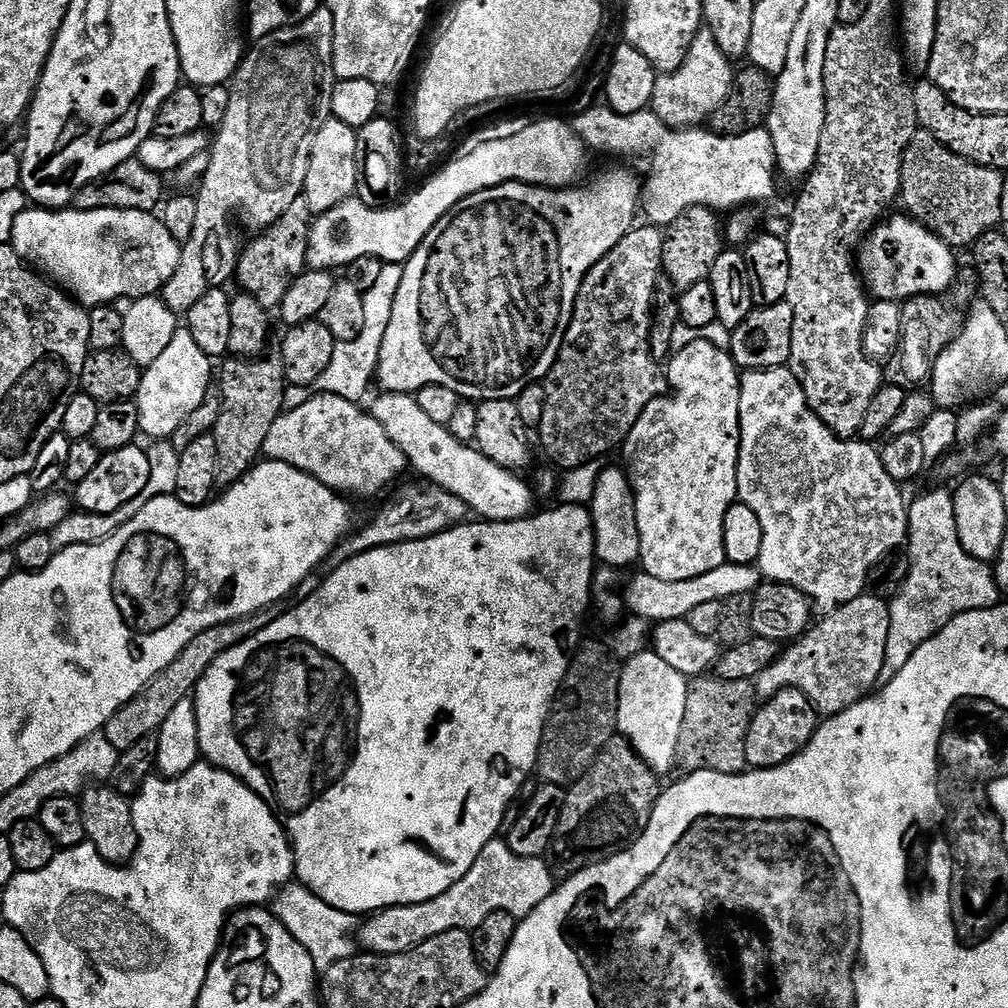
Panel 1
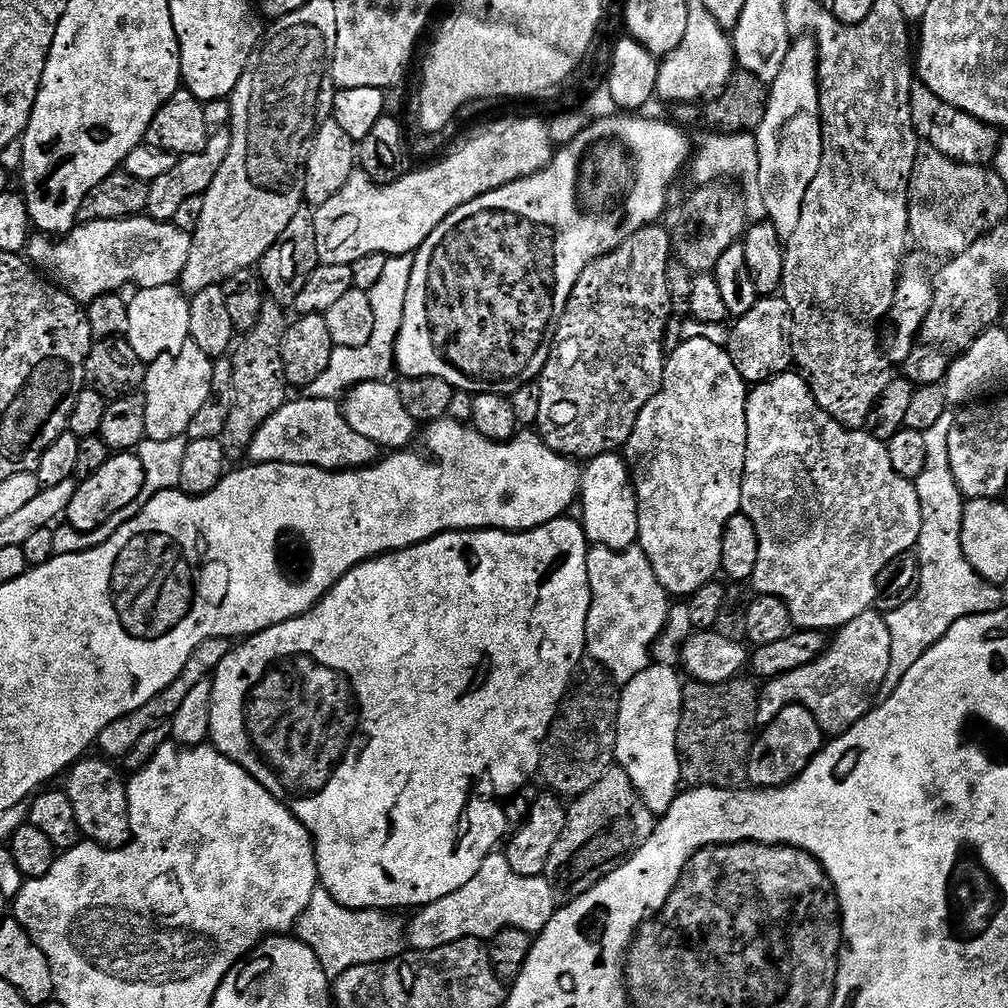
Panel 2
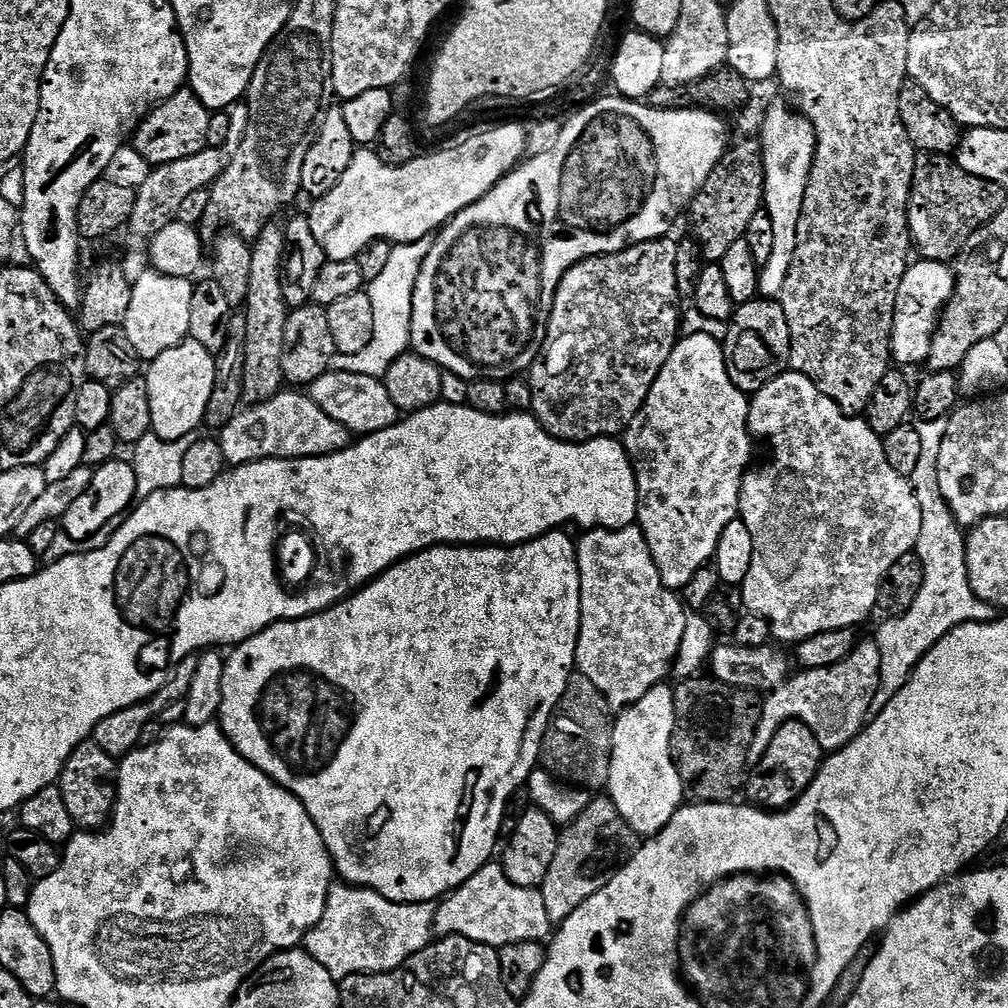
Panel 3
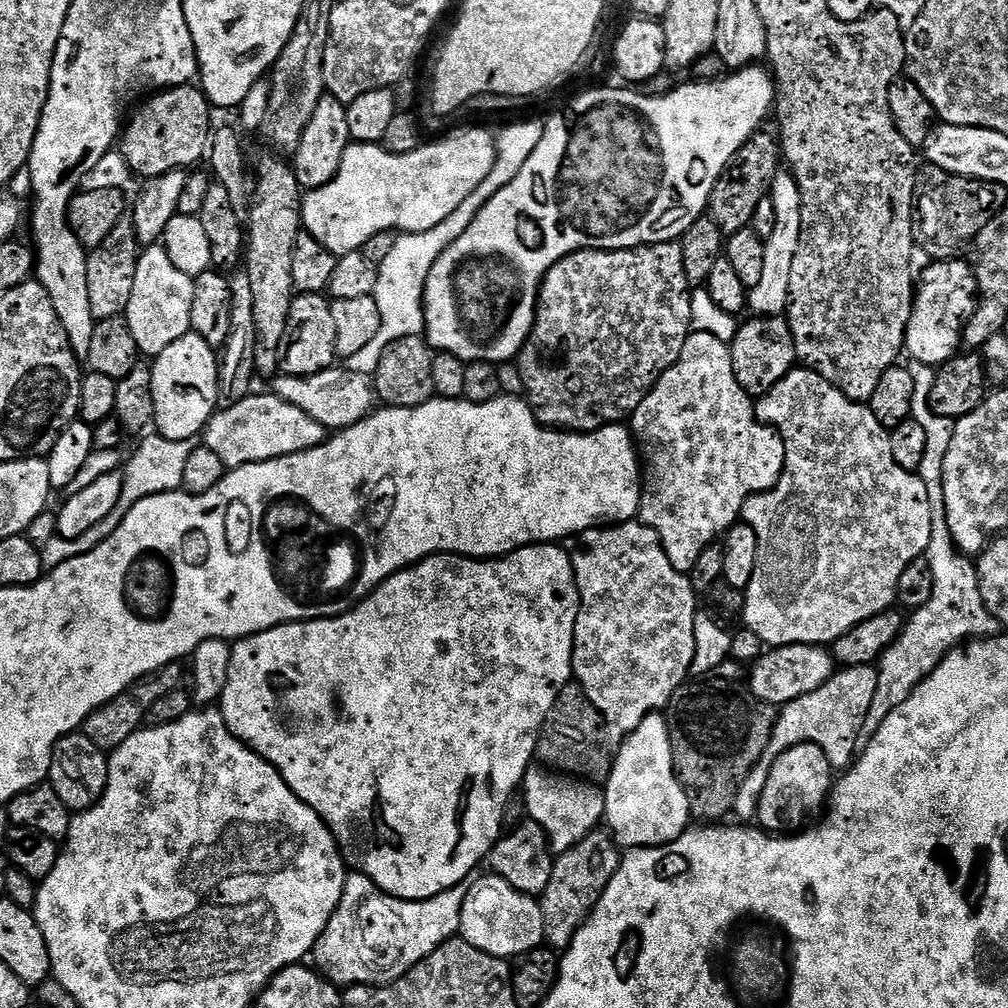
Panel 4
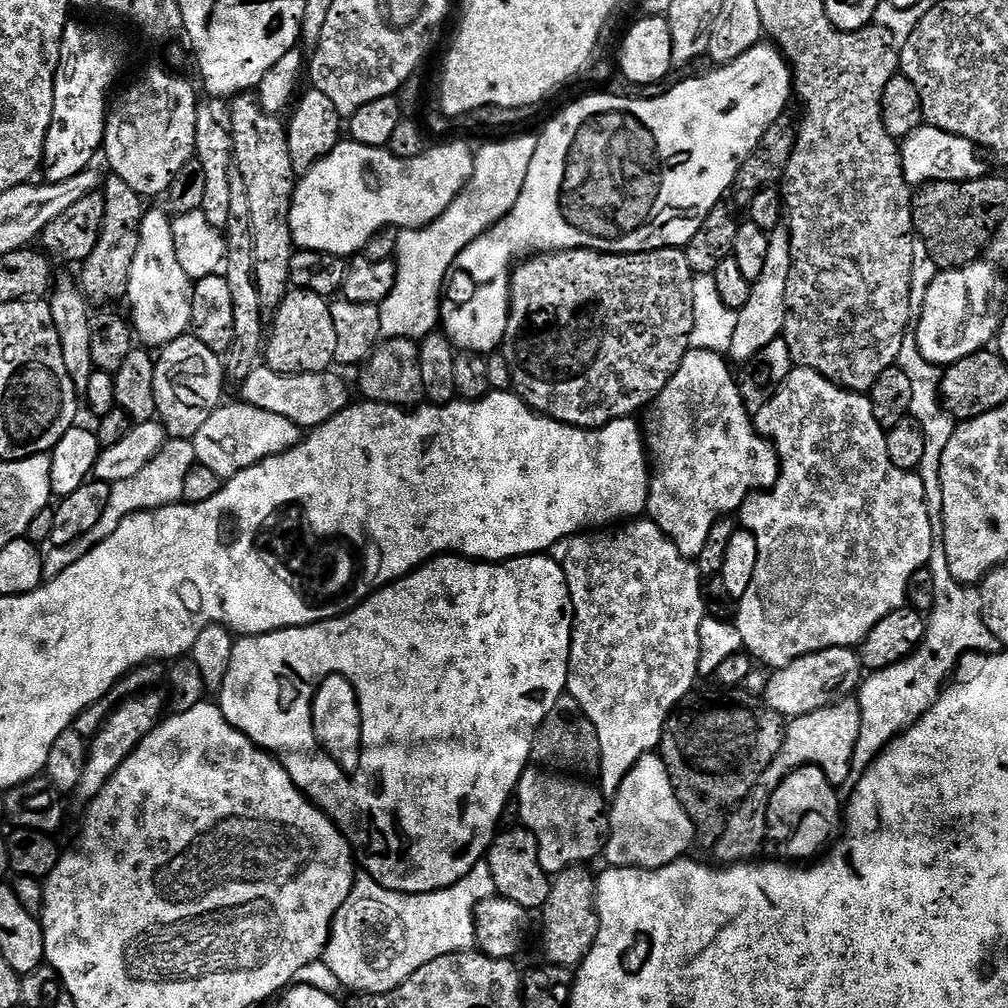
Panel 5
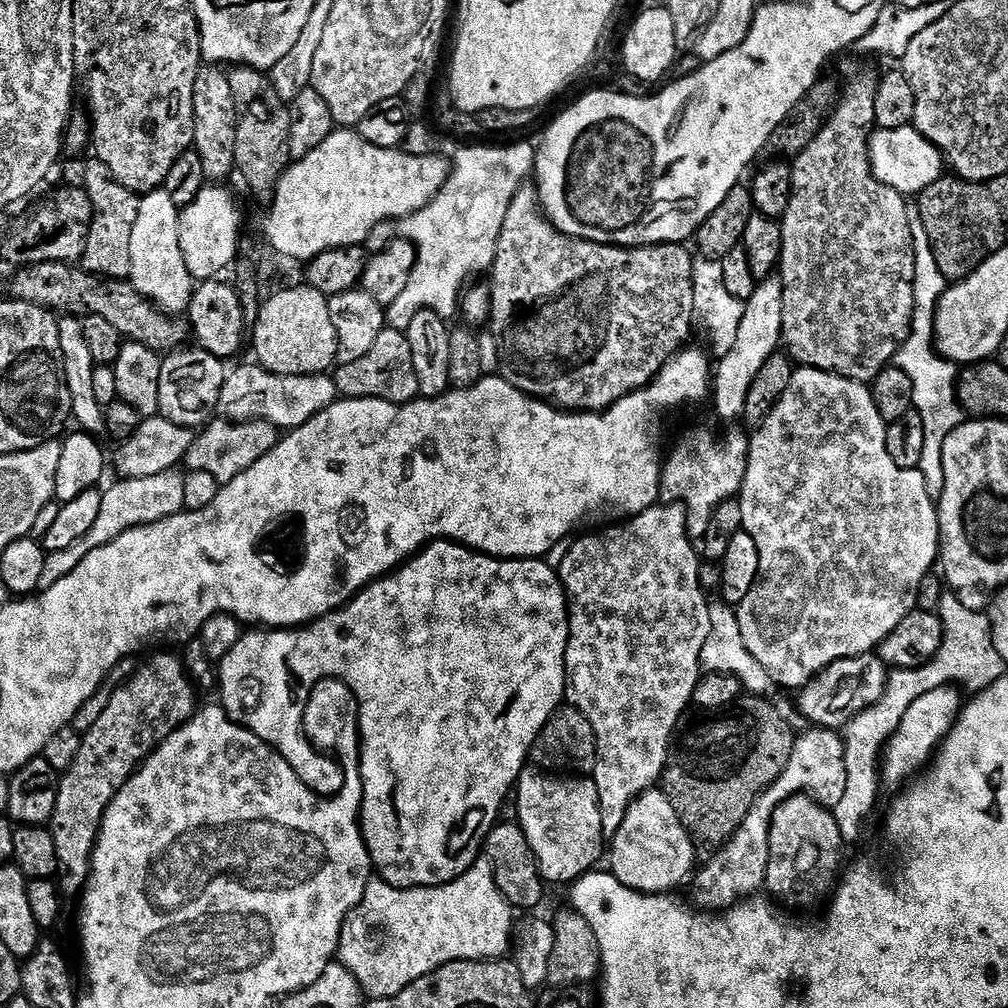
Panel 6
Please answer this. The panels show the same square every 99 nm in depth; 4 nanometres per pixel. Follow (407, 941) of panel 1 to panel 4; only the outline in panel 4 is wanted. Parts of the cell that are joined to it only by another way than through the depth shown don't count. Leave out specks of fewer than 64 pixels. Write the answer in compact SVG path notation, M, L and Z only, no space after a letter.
M487 875L468 884L460 915L459 935L462 939L486 954L501 958L519 958L541 947L545 939L539 899L514 890L510 882L498 875Z

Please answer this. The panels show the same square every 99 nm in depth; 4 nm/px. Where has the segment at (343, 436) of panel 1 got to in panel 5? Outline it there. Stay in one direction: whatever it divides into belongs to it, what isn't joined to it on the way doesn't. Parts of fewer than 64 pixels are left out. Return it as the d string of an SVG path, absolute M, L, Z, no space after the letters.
M224 402L214 410L214 414L210 414L210 418L206 418L202 430L198 430L198 434L193 436L191 441L196 451L196 463L209 467L210 470L214 470L214 474L218 474L221 478L227 478L236 476L250 466L260 464L266 458L281 456L283 452L289 452L300 443L301 439L300 427L294 422L290 422L290 418L282 418L282 414L270 414L270 410L258 410L258 406L250 406L243 402L237 402L237 404Z

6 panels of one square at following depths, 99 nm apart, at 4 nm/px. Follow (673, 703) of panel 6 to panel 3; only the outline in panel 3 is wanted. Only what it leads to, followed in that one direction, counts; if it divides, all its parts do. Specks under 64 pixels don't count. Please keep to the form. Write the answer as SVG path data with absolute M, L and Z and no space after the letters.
M631 524L625 528L594 528L576 540L580 571L580 633L576 647L579 675L590 678L608 700L609 708L621 710L669 679L686 631L686 605L673 589L662 582L658 566L646 546L642 530Z

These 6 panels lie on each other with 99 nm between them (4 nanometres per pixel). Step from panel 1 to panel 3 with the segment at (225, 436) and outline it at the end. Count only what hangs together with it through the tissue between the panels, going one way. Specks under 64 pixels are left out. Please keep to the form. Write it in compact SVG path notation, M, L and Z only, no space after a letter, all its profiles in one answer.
M279 223L268 224L255 237L250 258L250 294L242 314L246 318L242 394L244 404L261 404L274 398L285 387L282 374L282 342L286 342L286 322L289 307L284 300L284 228Z

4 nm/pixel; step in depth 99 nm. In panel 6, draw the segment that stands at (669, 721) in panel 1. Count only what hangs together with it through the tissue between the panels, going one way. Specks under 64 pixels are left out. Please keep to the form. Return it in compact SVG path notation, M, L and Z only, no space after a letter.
M649 789L643 793L627 810L626 818L623 819L622 826L611 837L610 851L607 853L612 875L618 878L627 888L632 888L635 892L645 894L668 894L676 888L684 879L691 877L694 872L692 863L696 860L696 848L692 835L688 833L683 822L678 818L677 811L673 804L669 802L668 795L661 789Z

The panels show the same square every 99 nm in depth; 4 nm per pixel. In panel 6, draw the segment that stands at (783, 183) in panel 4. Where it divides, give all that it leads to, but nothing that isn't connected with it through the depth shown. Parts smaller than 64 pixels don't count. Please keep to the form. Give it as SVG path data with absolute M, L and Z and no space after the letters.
M773 274L766 280L757 283L754 294L744 305L741 325L734 346L725 356L719 357L714 368L714 400L716 396L716 412L724 420L739 421L744 414L746 396L750 394L750 386L754 386L754 378L771 356L777 355L782 344L782 294L784 287L779 275Z

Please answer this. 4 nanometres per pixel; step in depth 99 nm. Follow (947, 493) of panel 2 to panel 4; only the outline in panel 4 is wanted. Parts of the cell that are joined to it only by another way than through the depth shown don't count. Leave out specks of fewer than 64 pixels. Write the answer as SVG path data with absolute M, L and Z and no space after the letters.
M928 366L923 372L924 380L922 376L922 379L917 378L914 382L914 406L911 419L916 420L918 426L922 426L922 430L926 430L926 458L922 458L918 475L922 478L922 482L926 482L926 494L930 494L932 529L926 559L934 574L934 594L930 594L930 602L926 602L926 606L922 606L907 617L900 636L885 650L878 661L876 668L878 694L874 694L874 702L870 702L870 714L866 714L866 726L862 726L862 734L858 734L856 739L857 753L866 750L878 726L882 726L888 715L898 710L898 706L902 706L906 698L910 698L912 691L942 663L949 652L977 638L995 637L1002 628L982 602L975 563L956 549L956 543L948 529L944 509L944 463L946 450L950 450L954 424L953 421L941 416L933 416L928 399L930 390L934 386L936 368Z

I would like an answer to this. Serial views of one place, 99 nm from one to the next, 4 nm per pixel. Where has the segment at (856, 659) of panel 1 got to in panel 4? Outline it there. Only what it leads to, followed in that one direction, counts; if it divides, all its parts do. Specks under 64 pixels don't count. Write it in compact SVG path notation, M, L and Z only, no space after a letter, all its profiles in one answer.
M867 664L840 668L818 690L783 705L776 718L770 746L766 746L762 758L754 766L754 770L750 770L746 782L742 782L742 790L738 790L738 798L732 807L733 817L736 816L740 822L755 819L758 798L762 798L762 786L766 786L770 766L780 754L794 746L799 744L818 746L832 763L833 769L847 769L858 755L856 739L858 734L862 734L862 726L866 726L866 714L870 714L870 702L874 702L874 694L878 694L878 674L873 665Z

